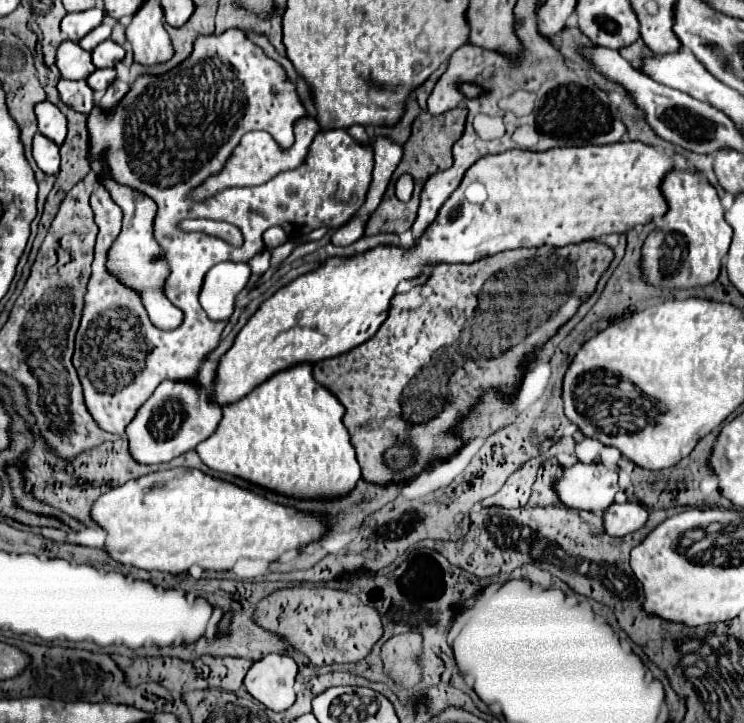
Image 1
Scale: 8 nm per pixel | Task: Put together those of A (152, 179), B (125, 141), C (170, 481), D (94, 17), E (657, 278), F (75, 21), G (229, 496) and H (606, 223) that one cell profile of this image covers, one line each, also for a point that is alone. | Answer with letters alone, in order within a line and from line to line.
A B
C G
D F
E
H

